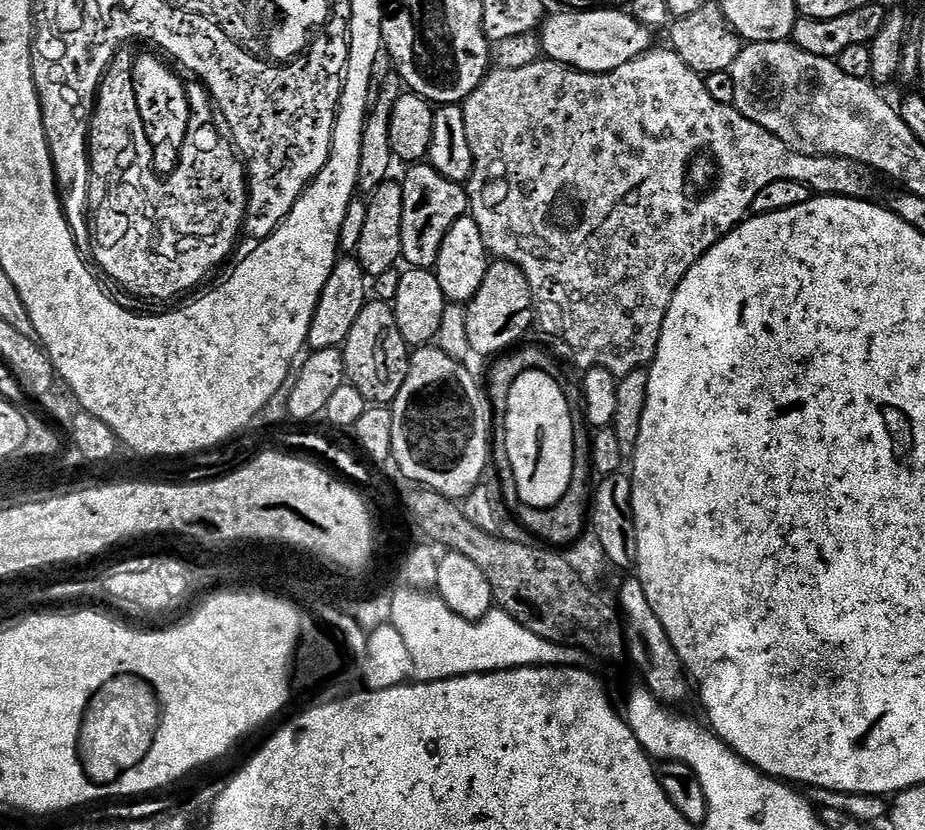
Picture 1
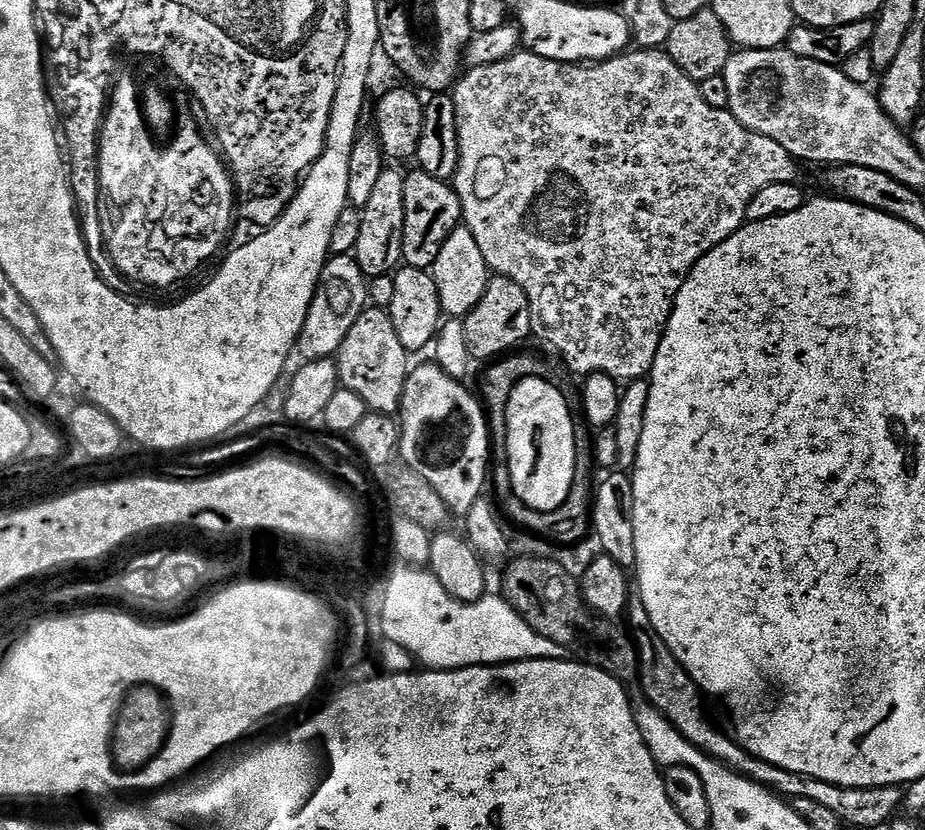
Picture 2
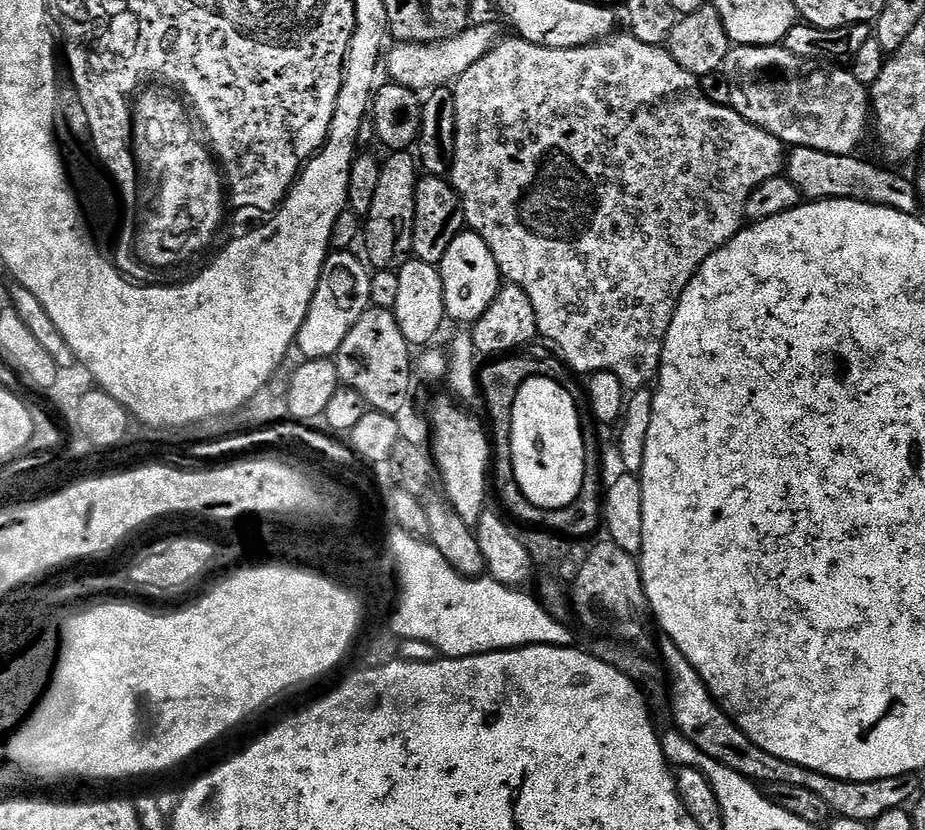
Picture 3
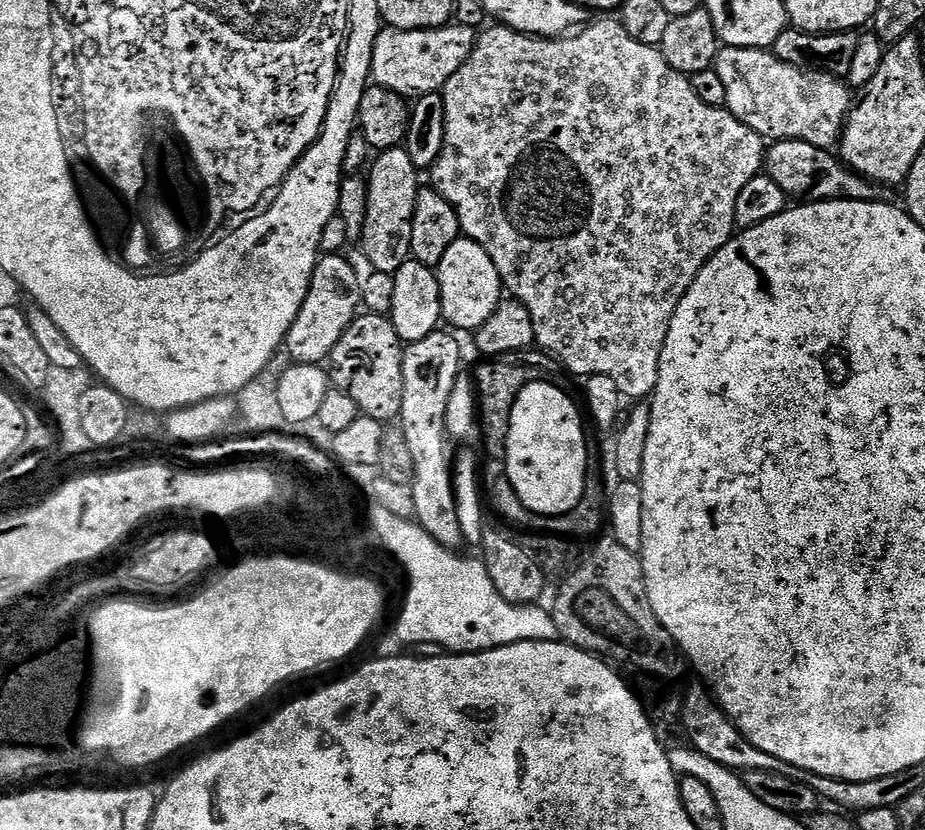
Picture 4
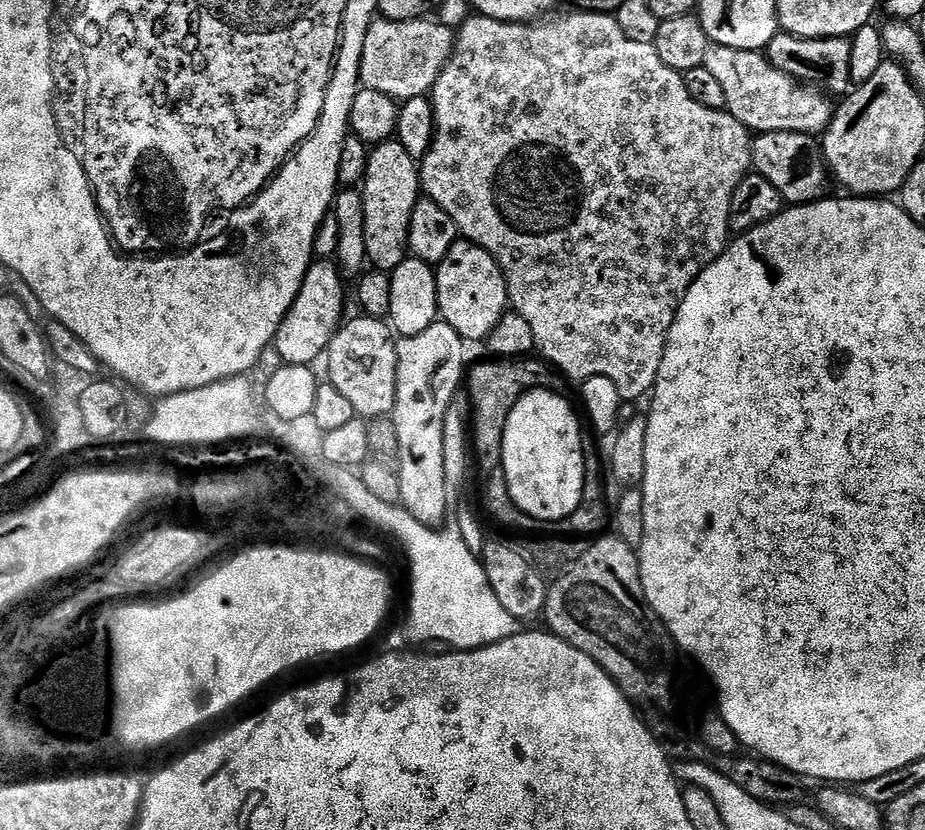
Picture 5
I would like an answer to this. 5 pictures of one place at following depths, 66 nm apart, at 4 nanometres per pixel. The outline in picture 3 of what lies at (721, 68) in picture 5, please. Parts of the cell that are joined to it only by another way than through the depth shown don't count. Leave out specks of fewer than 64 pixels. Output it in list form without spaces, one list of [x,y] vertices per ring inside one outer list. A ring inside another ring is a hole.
[[[753,44],[729,47],[722,69],[730,86],[728,104],[746,122],[758,126],[792,148],[809,148],[822,154],[851,156],[870,132],[870,99],[865,85],[853,78],[851,71],[840,66],[813,66],[792,56],[782,46],[756,48]]]

